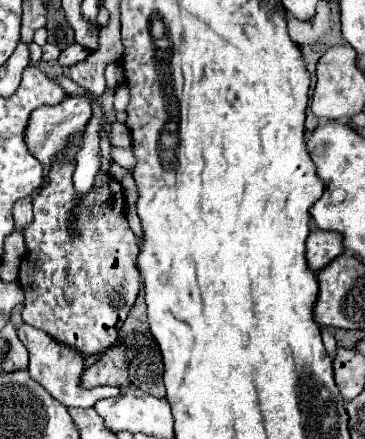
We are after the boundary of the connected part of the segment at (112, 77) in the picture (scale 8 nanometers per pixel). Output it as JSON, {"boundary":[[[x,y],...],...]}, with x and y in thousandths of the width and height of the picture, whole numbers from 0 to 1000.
{"boundary":[[[299,146],[288,155],[288,178],[293,178],[293,200],[304,200],[304,205],[315,205],[315,196],[326,196],[342,182],[326,146]]]}

